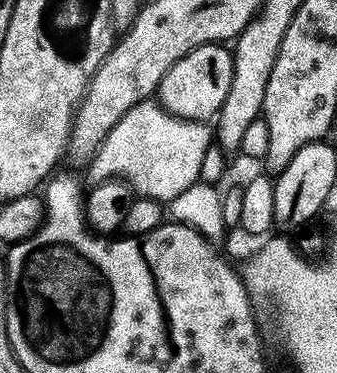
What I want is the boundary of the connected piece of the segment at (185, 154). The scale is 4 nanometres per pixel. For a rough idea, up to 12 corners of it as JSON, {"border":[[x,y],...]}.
{"border":[[157,101],[135,105],[88,160],[138,196],[175,199],[215,139]]}

